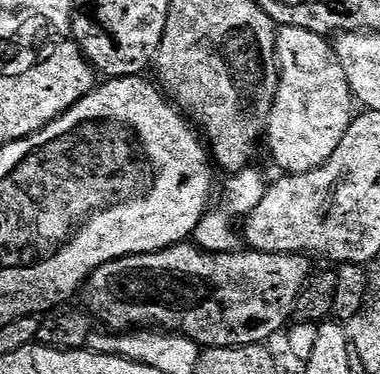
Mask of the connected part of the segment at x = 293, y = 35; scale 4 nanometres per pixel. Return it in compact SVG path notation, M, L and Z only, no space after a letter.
M282 25L276 31L273 61L277 64L277 90L269 105L269 118L263 121L263 141L269 144L269 153L281 171L305 173L321 164L335 134L350 120L349 108L354 108L355 101L332 44L325 42L322 34L294 25Z

